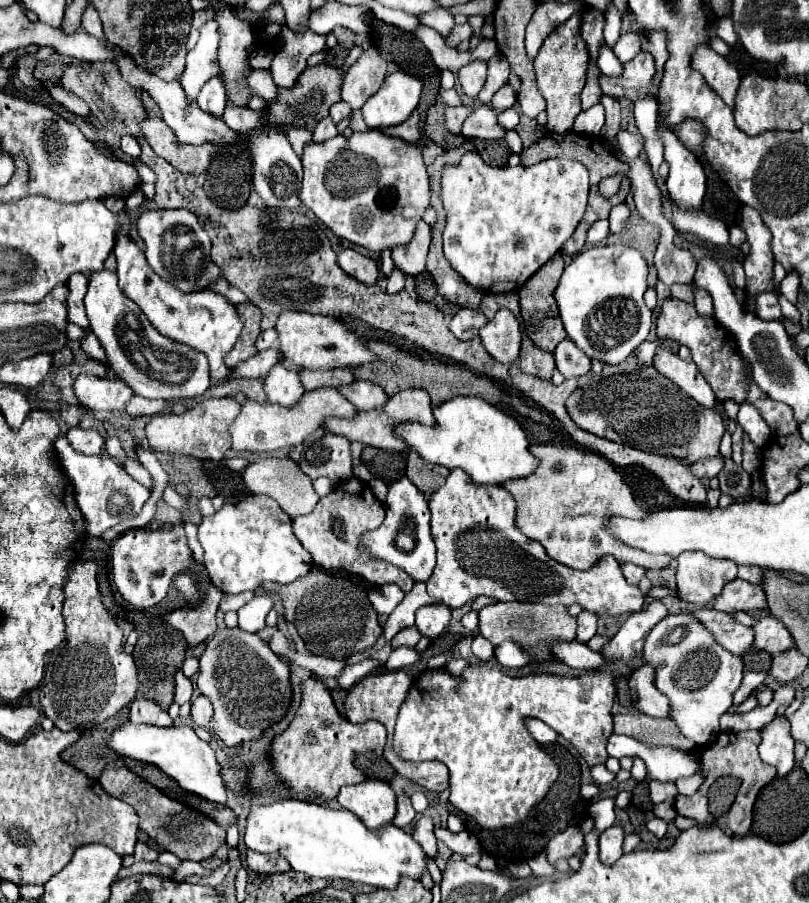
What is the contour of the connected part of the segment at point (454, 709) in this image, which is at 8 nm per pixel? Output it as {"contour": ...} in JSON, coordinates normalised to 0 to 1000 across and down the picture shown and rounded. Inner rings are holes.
{"contour":[[[808,666],[799,677],[789,677],[776,683],[766,699],[742,719],[749,730],[749,739],[737,743],[724,743],[714,750],[690,750],[677,745],[658,745],[650,750],[630,750],[621,741],[603,736],[581,736],[571,743],[569,752],[559,750],[549,741],[524,743],[507,761],[502,776],[494,783],[489,810],[487,810],[487,832],[499,843],[544,843],[556,854],[556,889],[566,898],[588,907],[598,918],[638,916],[658,905],[660,894],[675,883],[682,865],[687,865],[687,845],[665,821],[655,814],[650,796],[672,796],[685,810],[690,810],[700,821],[705,821],[727,847],[742,847],[752,841],[749,821],[756,814],[756,781],[761,770],[761,756],[776,748],[779,741],[789,741],[796,734],[796,710],[806,694],[826,680],[826,674],[816,666]]]}

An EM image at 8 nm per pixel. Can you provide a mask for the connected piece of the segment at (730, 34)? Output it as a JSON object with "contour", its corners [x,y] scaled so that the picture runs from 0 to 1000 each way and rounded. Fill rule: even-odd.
{"contour":[[[892,19],[892,24],[886,24],[885,27],[885,39],[892,43],[892,45],[897,45],[900,50],[907,50],[910,45],[912,45],[912,39],[907,37],[907,32],[905,32],[905,22],[900,19]]]}

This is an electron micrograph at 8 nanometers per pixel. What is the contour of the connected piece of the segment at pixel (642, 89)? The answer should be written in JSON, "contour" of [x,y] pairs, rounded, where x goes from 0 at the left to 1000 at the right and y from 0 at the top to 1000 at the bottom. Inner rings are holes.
{"contour":[[[791,56],[784,65],[774,68],[769,74],[771,79],[766,85],[742,83],[742,96],[747,105],[754,105],[759,110],[774,107],[781,114],[796,107],[803,107],[803,110],[813,107],[818,92],[808,92],[811,70],[803,59]]]}

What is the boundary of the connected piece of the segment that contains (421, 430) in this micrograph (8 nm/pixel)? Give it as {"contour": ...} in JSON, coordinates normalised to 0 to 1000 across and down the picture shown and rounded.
{"contour":[[[559,440],[534,451],[539,468],[534,473],[517,466],[492,468],[487,482],[519,508],[551,519],[571,519],[588,535],[621,537],[625,530],[650,528],[665,517],[665,508],[653,499],[653,486],[640,466],[591,440]]]}

